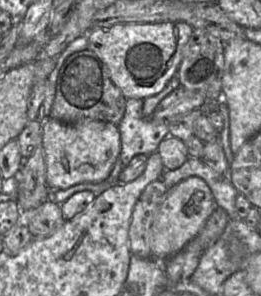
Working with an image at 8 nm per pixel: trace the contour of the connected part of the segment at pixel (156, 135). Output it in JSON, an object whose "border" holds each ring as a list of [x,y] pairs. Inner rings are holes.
{"border":[[[129,98],[126,100],[126,108],[125,113],[117,125],[120,132],[120,140],[121,140],[121,152],[120,155],[115,162],[111,173],[107,179],[100,183],[81,183],[74,186],[71,186],[67,189],[55,190],[52,192],[51,199],[58,204],[62,204],[68,198],[70,198],[73,194],[81,192],[81,191],[91,191],[95,195],[100,194],[106,189],[119,184],[118,178],[122,171],[122,169],[129,164],[129,162],[138,154],[147,154],[150,155],[157,151],[160,142],[167,136],[169,136],[169,130],[167,121],[153,121],[150,117],[143,117],[142,107],[143,107],[144,99],[134,99]]]}

